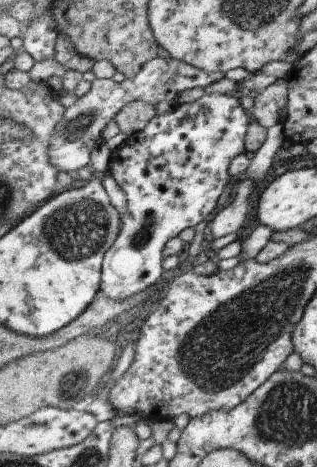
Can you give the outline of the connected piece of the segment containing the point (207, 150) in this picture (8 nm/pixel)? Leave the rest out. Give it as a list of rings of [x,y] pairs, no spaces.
[[[226,93],[205,94],[191,104],[182,104],[182,106],[173,109],[170,113],[154,117],[142,132],[129,135],[125,143],[114,151],[110,172],[126,194],[128,206],[122,218],[119,238],[115,242],[115,246],[107,252],[107,256],[103,260],[100,294],[104,294],[109,299],[114,299],[115,301],[125,301],[126,299],[140,295],[144,291],[148,291],[156,284],[161,284],[162,274],[164,274],[164,268],[162,268],[162,262],[164,262],[165,258],[163,255],[164,247],[166,247],[172,239],[178,237],[184,229],[200,224],[202,220],[206,220],[206,218],[210,216],[210,212],[216,210],[218,200],[222,198],[226,186],[229,186],[230,164],[232,164],[232,160],[234,160],[240,152],[244,152],[244,136],[246,136],[246,132],[248,132],[248,124],[250,124],[250,115],[244,112],[244,108],[240,106],[238,98],[227,96]]]

